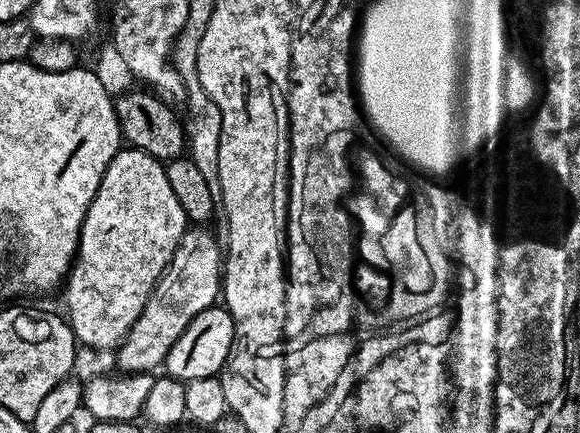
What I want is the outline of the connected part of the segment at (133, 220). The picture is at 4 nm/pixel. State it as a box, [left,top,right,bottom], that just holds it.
[64,149,188,351]

